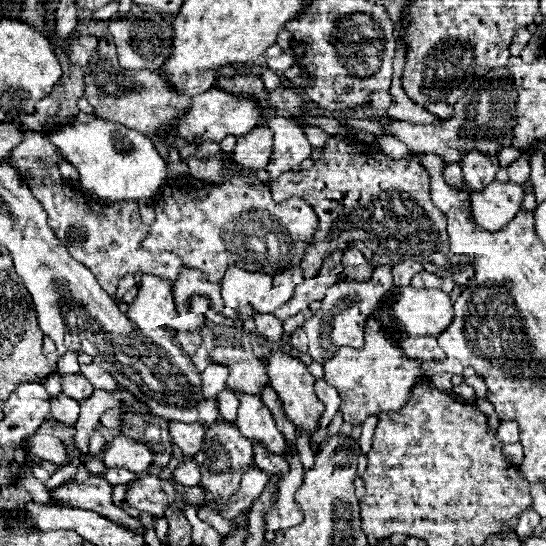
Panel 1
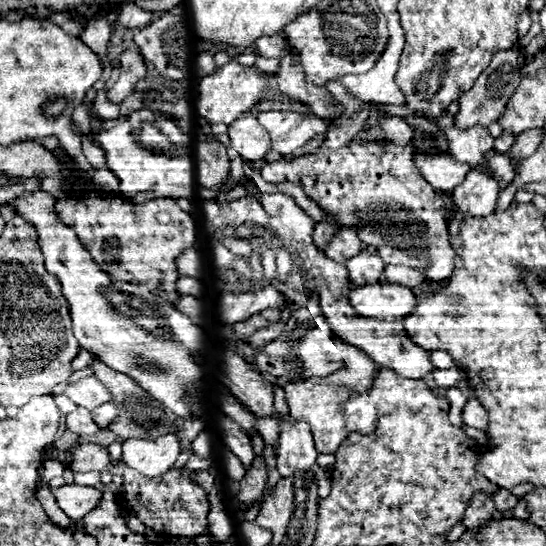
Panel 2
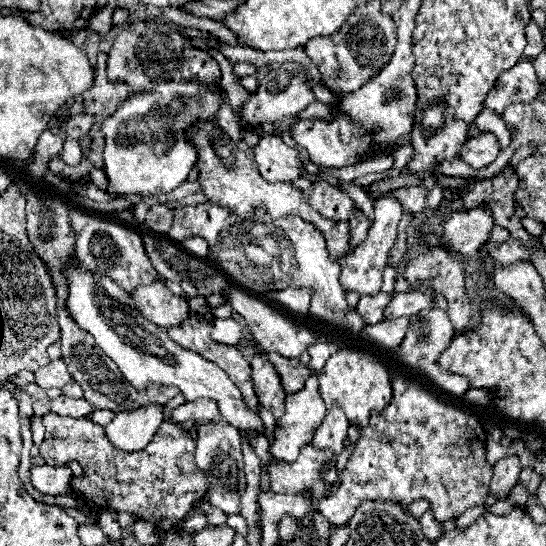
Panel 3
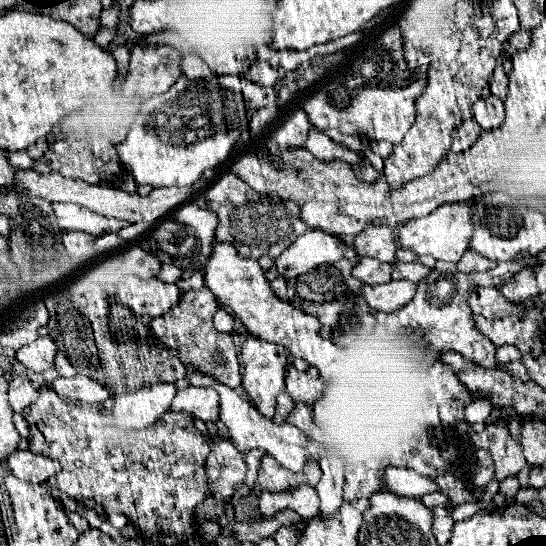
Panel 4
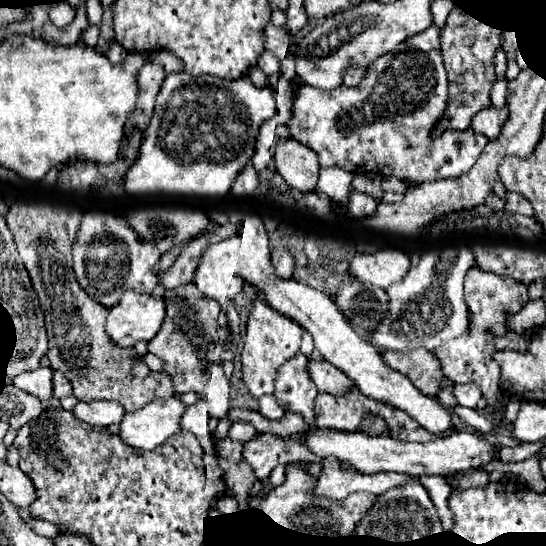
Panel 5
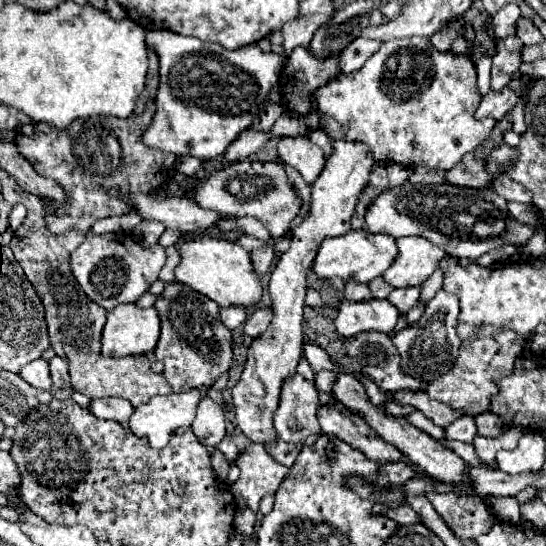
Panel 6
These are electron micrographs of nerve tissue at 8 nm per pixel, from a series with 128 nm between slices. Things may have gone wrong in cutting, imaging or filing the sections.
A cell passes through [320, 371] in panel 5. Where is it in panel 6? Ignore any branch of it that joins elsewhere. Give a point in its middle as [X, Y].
[343, 425]

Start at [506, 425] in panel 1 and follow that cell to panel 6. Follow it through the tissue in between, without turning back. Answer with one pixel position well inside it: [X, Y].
[464, 430]

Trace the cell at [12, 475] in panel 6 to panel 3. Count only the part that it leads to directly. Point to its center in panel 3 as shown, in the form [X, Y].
[55, 481]

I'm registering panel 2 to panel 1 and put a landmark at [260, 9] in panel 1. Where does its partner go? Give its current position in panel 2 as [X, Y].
[247, 0]

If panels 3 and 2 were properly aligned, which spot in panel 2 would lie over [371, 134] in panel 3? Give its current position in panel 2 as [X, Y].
[355, 112]

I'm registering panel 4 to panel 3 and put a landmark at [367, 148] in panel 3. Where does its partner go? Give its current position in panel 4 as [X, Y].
[371, 116]

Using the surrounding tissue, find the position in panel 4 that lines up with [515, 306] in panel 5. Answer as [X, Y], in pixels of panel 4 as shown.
[519, 331]

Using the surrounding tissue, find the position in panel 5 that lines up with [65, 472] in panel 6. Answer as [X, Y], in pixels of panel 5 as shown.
[63, 476]

